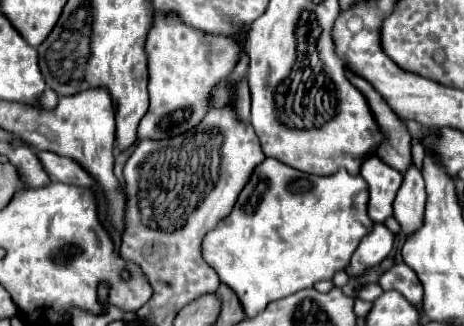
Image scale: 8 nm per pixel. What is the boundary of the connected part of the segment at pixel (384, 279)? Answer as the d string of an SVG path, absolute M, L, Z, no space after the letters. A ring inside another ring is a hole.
M405 263L393 265L389 271L385 271L379 277L379 285L383 291L389 291L389 289L399 291L413 305L421 303L423 299L423 285L419 283L419 277L415 275L415 271Z

